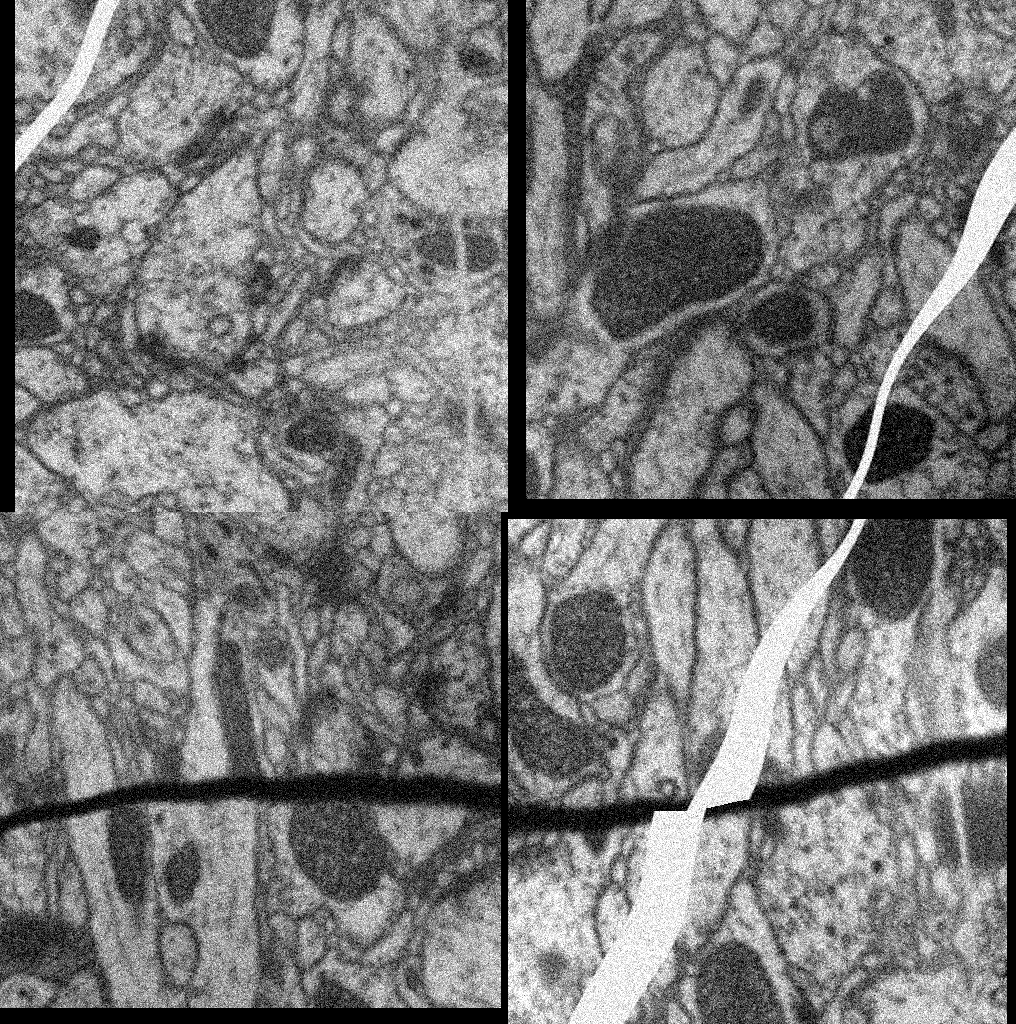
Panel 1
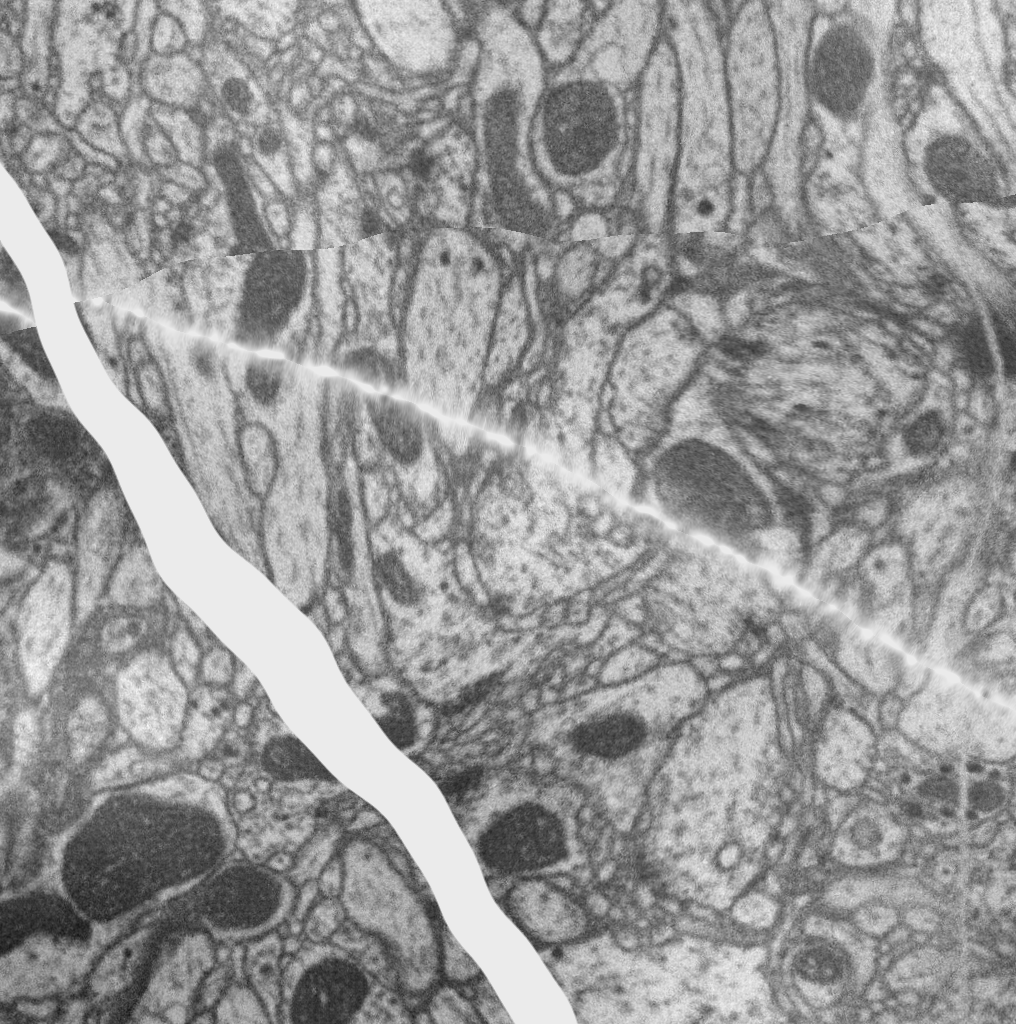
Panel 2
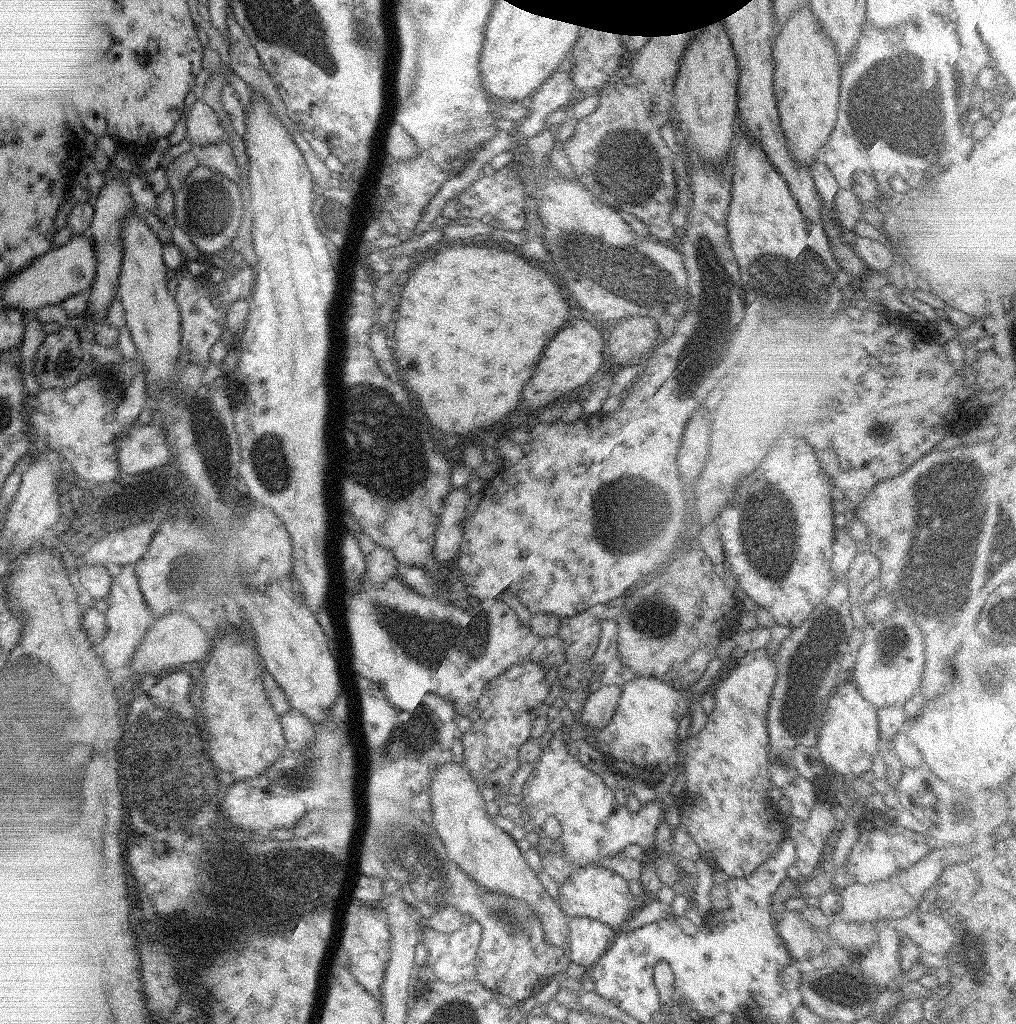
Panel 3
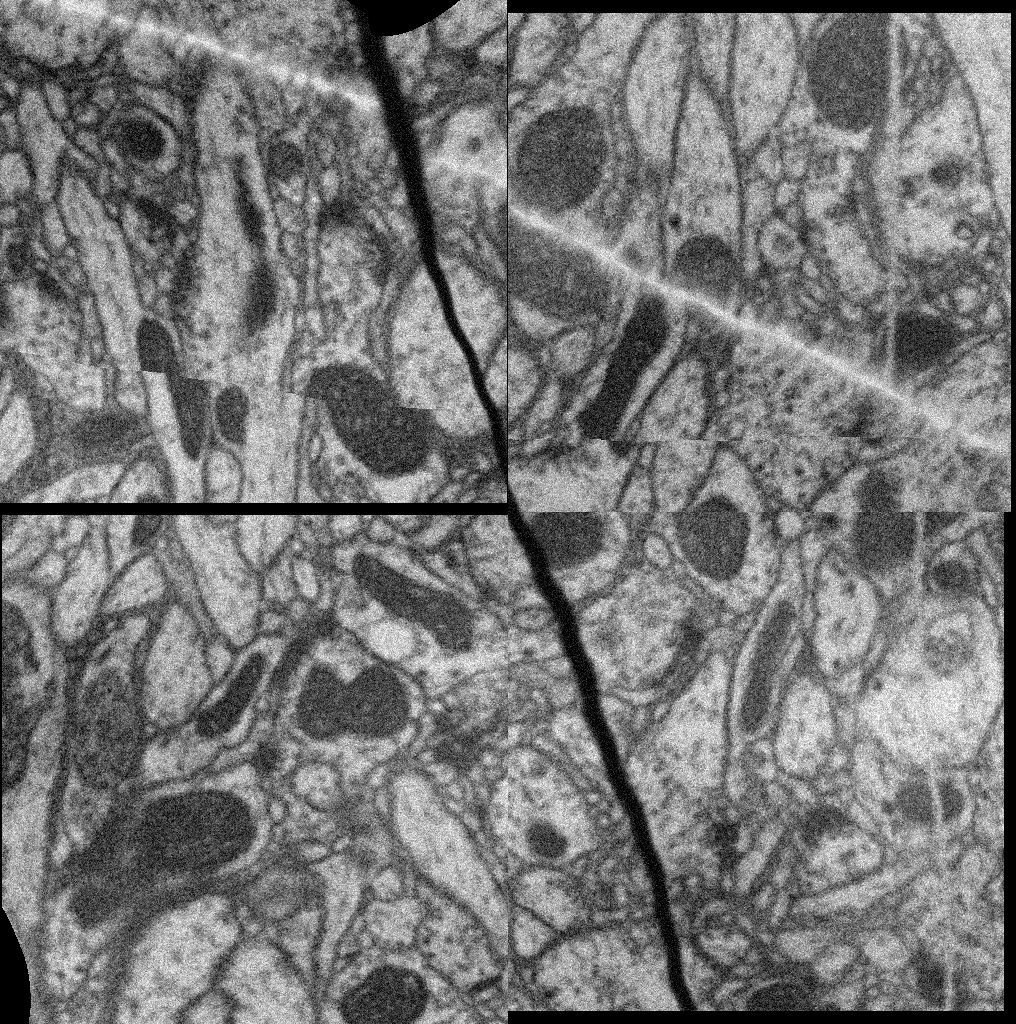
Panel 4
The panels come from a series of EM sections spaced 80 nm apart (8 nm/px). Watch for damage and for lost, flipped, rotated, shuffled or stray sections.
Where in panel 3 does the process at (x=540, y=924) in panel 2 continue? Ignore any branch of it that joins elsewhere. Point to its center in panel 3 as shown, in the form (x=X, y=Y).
(x=592, y=891)

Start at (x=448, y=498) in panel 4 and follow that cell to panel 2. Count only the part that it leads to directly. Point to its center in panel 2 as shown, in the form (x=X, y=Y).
(x=439, y=524)

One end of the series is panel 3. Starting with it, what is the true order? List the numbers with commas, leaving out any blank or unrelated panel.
3, 4, 1, 2

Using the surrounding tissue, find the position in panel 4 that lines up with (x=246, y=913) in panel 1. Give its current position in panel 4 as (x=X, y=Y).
(x=286, y=454)

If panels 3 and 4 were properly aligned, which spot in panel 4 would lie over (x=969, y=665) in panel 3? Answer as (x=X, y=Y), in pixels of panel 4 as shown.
(x=920, y=627)

